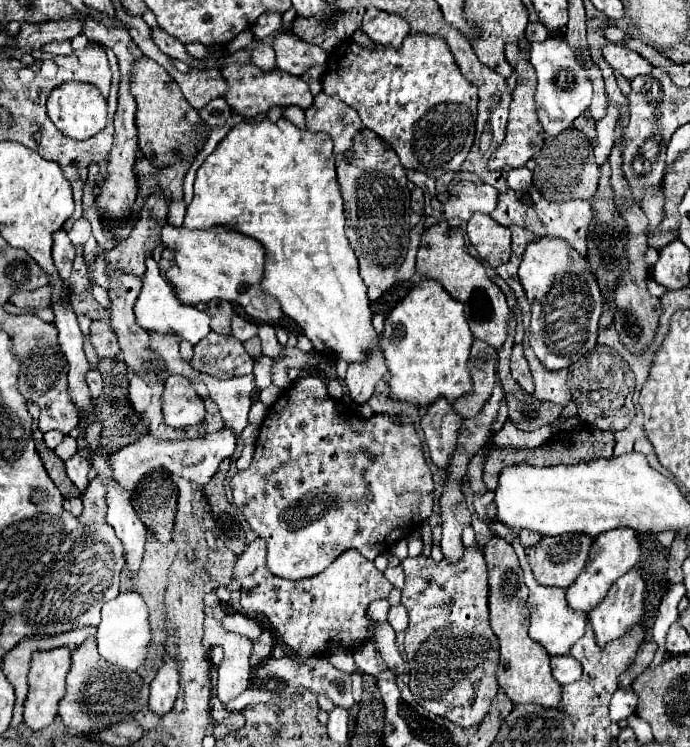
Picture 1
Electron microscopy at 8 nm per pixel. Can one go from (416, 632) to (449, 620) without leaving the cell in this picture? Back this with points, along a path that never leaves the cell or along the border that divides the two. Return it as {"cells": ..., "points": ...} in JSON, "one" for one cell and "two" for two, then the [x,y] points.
{"cells":"one","points":[[431,622]]}

